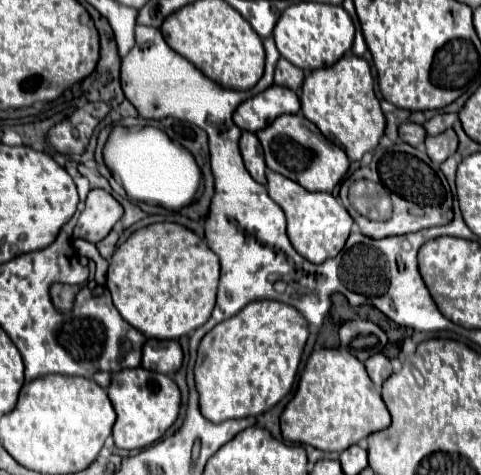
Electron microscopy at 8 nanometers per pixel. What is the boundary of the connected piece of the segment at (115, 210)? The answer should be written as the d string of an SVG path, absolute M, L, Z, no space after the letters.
M90 189L86 209L80 213L74 237L90 243L100 243L124 215L122 205L104 189Z

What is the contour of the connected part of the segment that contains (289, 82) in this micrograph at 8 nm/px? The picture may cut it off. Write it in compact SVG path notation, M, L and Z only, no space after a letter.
M280 59L278 65L276 65L276 75L274 75L274 81L278 85L284 85L284 87L290 87L294 91L300 91L302 89L302 81L304 81L304 71L294 67L292 63L288 63L286 59Z

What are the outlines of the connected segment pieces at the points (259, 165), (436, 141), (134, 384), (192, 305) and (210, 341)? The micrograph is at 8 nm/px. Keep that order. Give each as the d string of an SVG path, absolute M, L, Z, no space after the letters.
M242 133L242 139L240 139L240 151L242 151L242 157L244 157L244 165L248 169L248 173L252 175L252 179L256 179L258 183L266 185L266 163L262 159L262 147L260 147L260 141L254 133Z
M446 129L444 133L434 137L428 135L424 145L426 153L430 155L430 159L434 159L434 163L444 163L458 149L458 135L454 133L454 129Z
M142 367L138 369L122 369L118 373L112 373L112 383L108 387L108 397L116 409L116 423L114 423L114 431L112 431L112 437L114 437L114 443L118 449L144 449L152 443L156 443L172 425L174 421L178 419L178 413L180 413L180 389L178 385L174 383L174 379L170 379L168 375L162 375L162 373L154 373L154 371L146 371Z
M154 223L124 241L108 269L106 287L120 315L150 339L180 339L202 327L214 309L220 277L216 253L178 223Z
M252 301L204 335L194 365L202 415L212 423L254 417L290 393L308 339L308 321L280 301Z

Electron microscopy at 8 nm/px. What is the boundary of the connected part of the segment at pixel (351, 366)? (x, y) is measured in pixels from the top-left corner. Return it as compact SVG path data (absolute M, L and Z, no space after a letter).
M320 349L308 357L296 393L280 417L280 429L286 441L338 453L388 425L390 413L380 391L368 377L364 363L344 349Z

